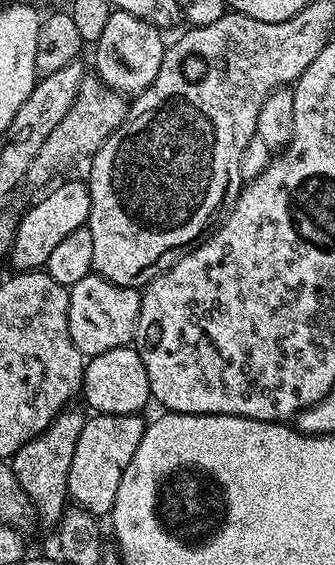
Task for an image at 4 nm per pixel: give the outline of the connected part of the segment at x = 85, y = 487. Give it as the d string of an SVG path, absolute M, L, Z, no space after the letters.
M143 414L102 415L85 418L82 437L74 449L74 461L70 461L68 474L68 498L82 511L94 516L107 516L114 505L118 485L122 485L122 473L130 465L130 457L138 453L138 445L144 436L146 419Z

